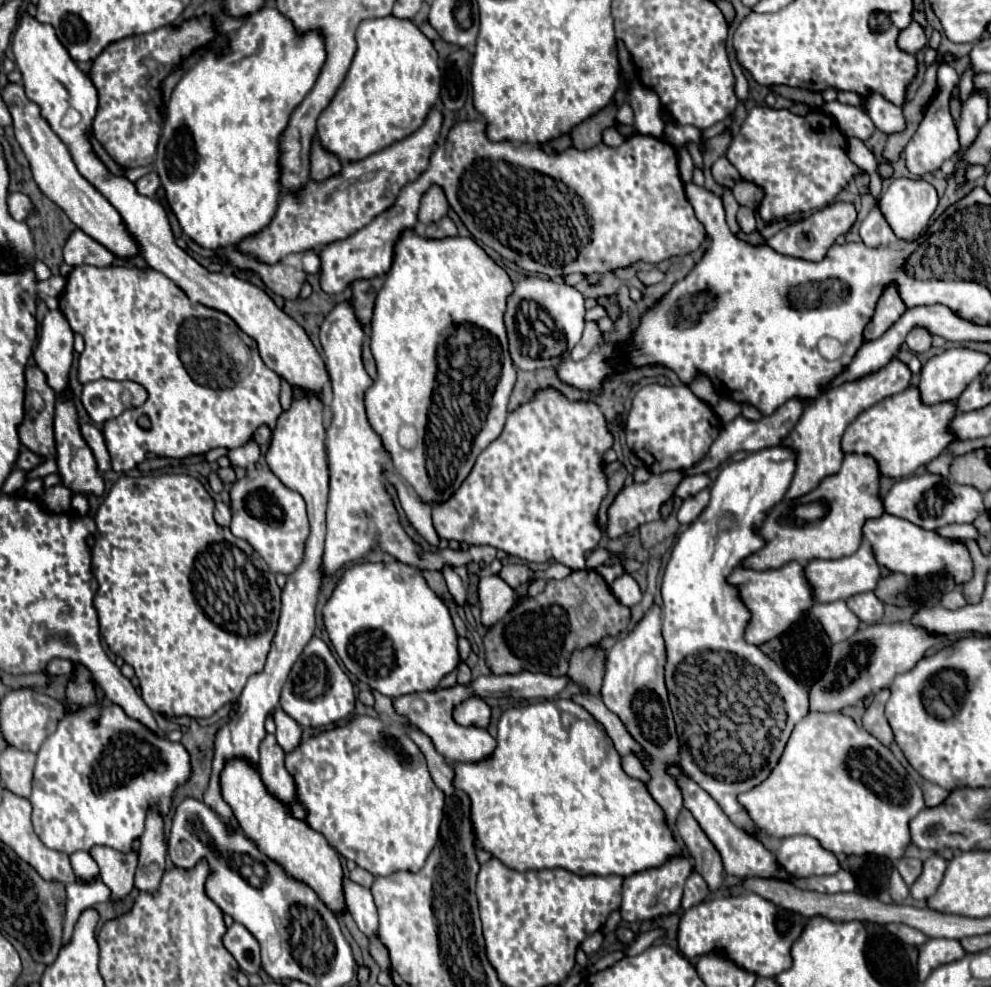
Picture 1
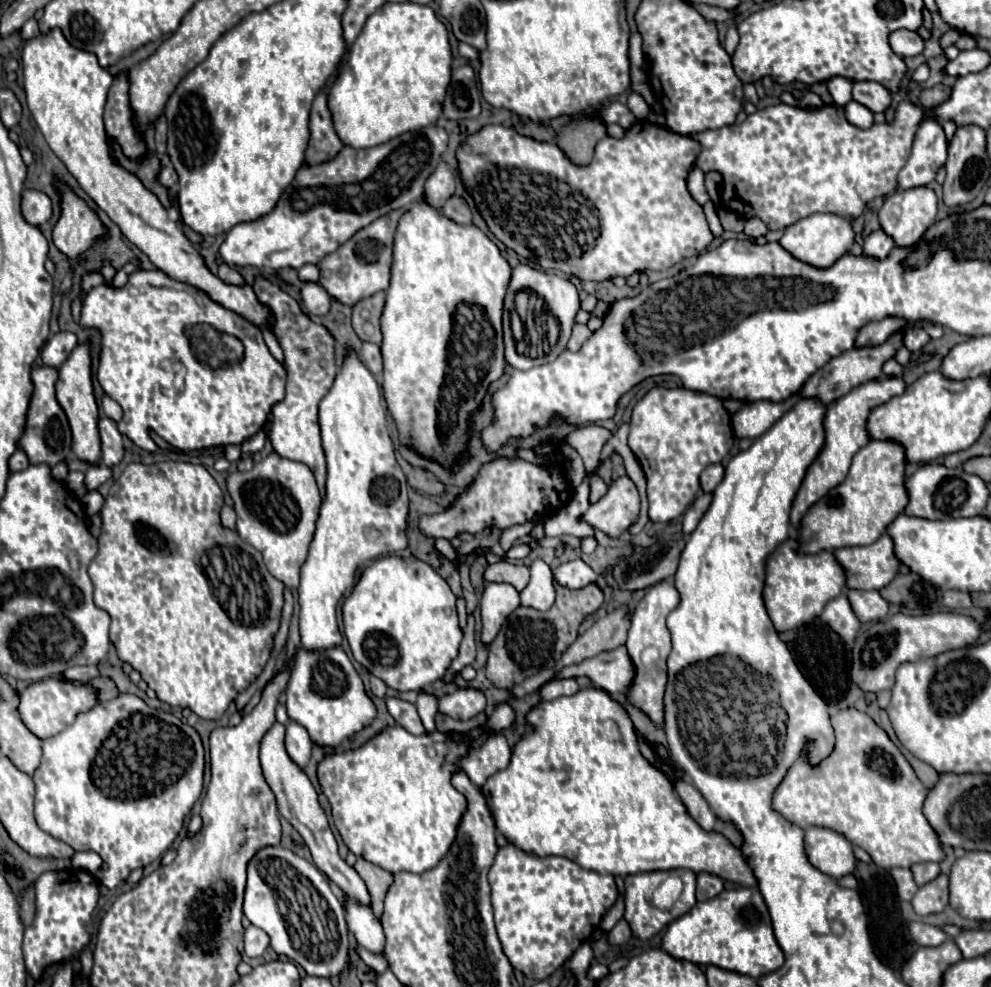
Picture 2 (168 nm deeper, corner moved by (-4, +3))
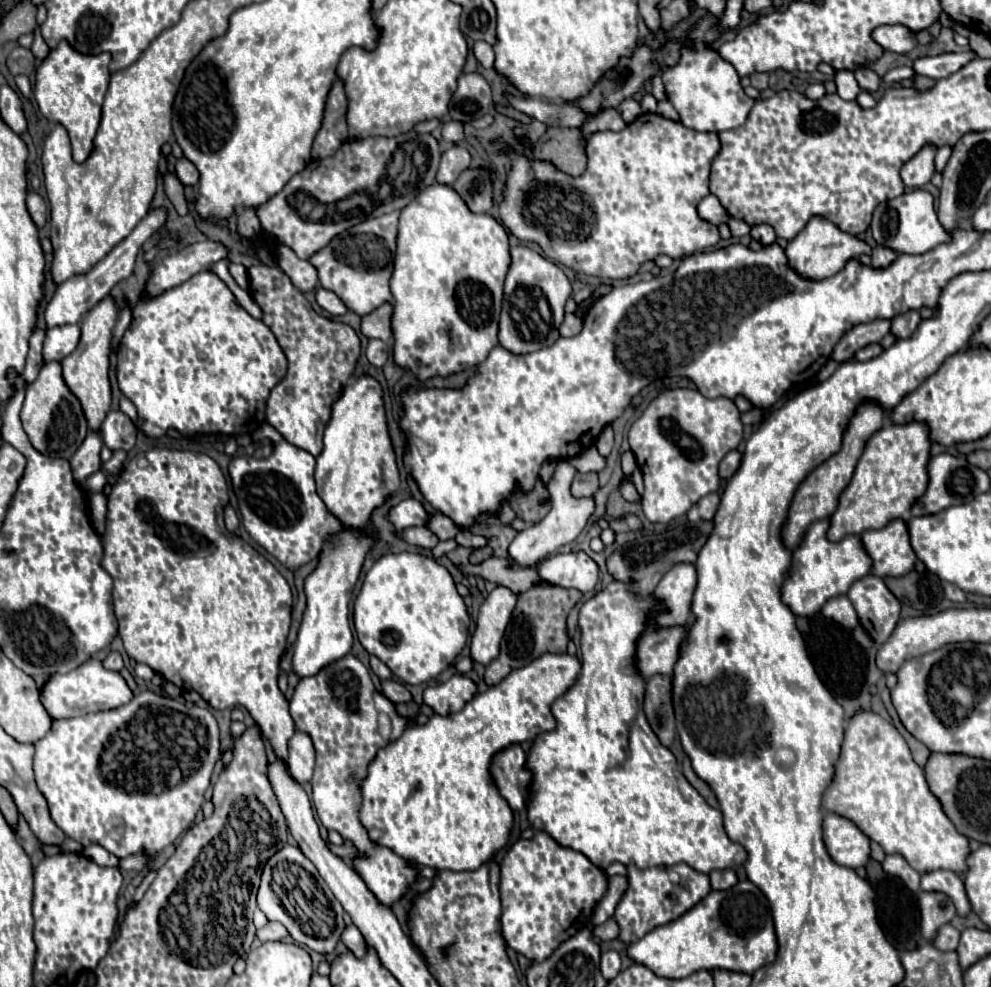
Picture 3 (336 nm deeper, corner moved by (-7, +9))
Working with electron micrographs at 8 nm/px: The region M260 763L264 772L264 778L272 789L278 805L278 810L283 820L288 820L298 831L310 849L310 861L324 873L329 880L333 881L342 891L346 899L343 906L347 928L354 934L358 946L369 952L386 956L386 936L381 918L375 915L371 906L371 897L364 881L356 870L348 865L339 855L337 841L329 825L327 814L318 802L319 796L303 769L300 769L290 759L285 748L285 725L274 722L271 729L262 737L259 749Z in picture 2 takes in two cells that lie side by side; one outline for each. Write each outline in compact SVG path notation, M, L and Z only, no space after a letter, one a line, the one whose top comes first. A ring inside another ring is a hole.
M274 722L271 729L262 737L259 749L260 763L264 772L264 778L272 789L278 805L278 810L283 820L288 820L298 831L310 849L310 861L324 873L329 880L333 881L345 895L356 899L360 904L371 904L371 897L364 881L356 870L348 865L339 855L337 841L329 825L327 814L318 802L319 796L303 769L300 769L290 759L285 748L285 725Z
M344 895L346 905L343 906L347 928L354 934L358 946L369 952L386 956L386 936L381 918L375 915L371 904L360 904L356 899Z

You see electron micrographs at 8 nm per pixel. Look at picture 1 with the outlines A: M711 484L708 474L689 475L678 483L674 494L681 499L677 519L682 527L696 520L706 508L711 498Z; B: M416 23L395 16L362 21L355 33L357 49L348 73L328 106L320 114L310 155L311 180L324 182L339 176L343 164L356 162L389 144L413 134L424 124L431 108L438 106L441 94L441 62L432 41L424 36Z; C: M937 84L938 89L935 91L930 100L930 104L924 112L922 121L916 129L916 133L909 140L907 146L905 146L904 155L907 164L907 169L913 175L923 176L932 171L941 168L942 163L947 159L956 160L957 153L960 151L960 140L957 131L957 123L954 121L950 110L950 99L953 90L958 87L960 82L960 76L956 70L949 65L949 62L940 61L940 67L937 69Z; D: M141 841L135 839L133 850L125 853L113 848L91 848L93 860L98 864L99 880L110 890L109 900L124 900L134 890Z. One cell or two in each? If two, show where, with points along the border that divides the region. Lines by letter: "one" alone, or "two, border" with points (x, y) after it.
A: two, border (709, 486), (700, 489), (681, 501)
B: two, border (317, 137), (320, 146), (326, 151), (333, 153), (342, 164)
C: one
D: one

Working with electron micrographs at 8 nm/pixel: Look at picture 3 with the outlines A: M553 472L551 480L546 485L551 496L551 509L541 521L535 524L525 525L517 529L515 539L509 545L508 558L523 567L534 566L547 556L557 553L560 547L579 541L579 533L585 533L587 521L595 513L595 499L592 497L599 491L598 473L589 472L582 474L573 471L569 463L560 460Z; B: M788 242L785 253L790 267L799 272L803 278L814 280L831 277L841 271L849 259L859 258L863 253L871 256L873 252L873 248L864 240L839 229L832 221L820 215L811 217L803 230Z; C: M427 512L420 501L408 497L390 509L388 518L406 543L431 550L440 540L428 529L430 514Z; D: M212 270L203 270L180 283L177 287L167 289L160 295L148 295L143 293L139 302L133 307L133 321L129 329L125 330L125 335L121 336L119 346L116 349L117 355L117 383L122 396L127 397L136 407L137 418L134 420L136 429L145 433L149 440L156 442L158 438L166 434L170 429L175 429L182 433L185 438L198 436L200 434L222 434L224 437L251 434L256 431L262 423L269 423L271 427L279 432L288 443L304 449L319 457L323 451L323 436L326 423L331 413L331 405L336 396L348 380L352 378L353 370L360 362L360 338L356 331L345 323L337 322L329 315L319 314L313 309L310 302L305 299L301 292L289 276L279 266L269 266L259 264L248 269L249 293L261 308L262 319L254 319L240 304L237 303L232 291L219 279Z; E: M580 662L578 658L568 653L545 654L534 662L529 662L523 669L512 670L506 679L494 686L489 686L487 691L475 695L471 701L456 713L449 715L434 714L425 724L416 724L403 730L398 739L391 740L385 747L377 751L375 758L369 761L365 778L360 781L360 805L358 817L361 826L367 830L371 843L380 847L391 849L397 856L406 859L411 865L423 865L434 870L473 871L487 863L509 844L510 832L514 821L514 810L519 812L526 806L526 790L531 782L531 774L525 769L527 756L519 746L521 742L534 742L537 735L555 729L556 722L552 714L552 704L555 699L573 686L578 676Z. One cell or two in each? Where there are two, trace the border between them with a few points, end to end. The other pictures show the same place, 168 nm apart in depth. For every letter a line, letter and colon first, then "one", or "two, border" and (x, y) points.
A: two, border (573, 472), (569, 490), (576, 497), (591, 498)
B: one
C: two, border (427, 526), (410, 526), (399, 531)
D: two, border (262, 319), (283, 351), (287, 362), (286, 372), (269, 392), (265, 401), (266, 421)
E: two, border (518, 744), (512, 742), (499, 750), (491, 758), (488, 766), (491, 783), (513, 810)

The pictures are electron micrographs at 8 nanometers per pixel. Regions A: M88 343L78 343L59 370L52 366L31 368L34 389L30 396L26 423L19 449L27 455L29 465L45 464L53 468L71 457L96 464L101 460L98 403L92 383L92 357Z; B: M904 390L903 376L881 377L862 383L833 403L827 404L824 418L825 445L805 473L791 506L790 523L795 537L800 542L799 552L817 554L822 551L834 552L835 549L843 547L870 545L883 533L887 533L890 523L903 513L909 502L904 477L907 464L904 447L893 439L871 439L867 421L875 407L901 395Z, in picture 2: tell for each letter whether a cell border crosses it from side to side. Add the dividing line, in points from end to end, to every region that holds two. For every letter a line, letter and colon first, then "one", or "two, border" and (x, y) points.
A: two, border (58, 370), (54, 385), (55, 399), (63, 410), (69, 424), (71, 451), (74, 456)
B: two, border (871, 440), (851, 458), (845, 478), (804, 514), (795, 532)

